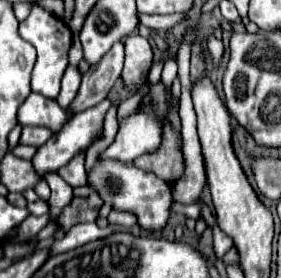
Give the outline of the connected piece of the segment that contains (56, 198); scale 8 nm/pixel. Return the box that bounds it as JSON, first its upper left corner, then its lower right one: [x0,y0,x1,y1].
[45,173,73,239]

